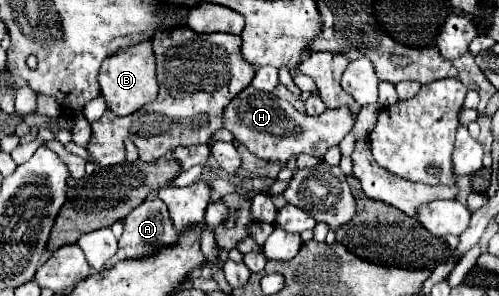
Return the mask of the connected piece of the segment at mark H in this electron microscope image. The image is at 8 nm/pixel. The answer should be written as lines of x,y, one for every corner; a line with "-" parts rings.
248,86
228,104
224,112
224,128
228,128
236,142
244,142
246,148
256,156
286,162
298,154
322,158
330,146
340,144
340,140
354,128
354,116
348,106
326,110
320,116
300,114
290,102

